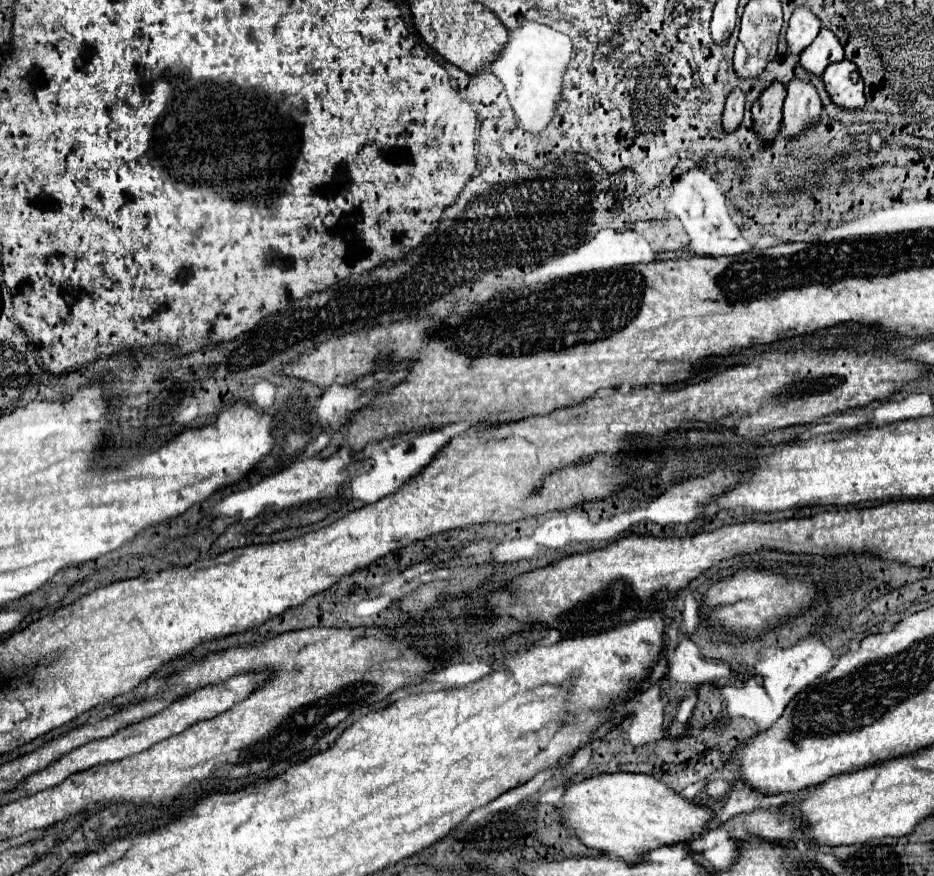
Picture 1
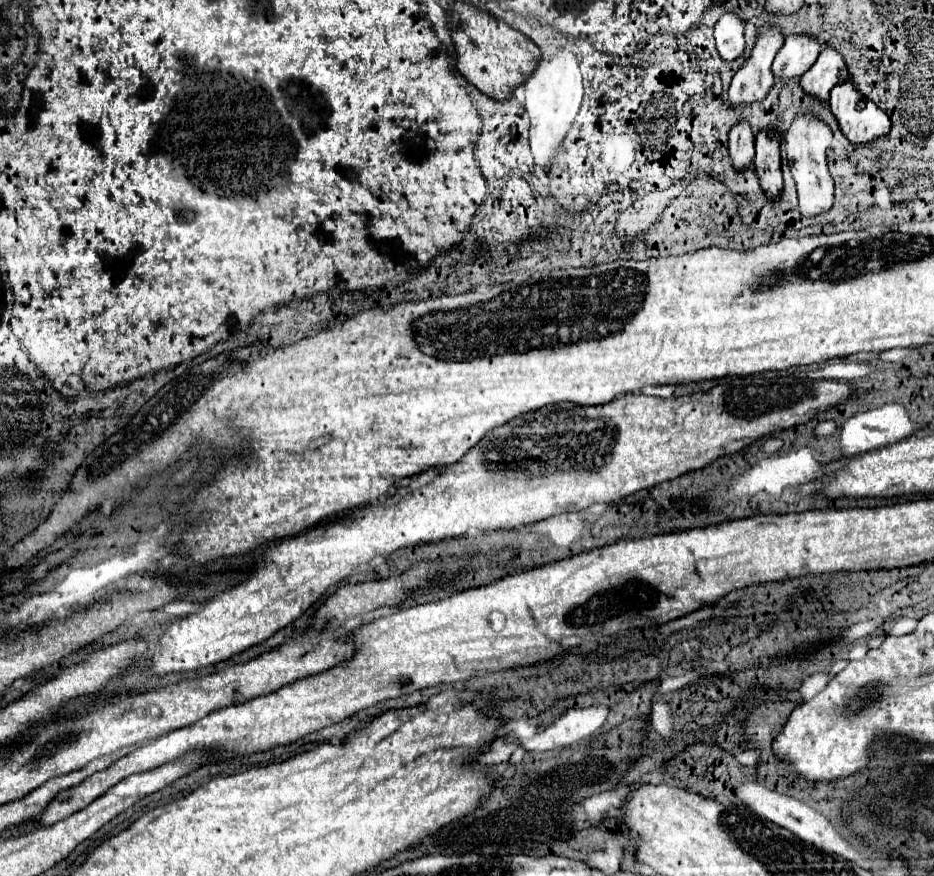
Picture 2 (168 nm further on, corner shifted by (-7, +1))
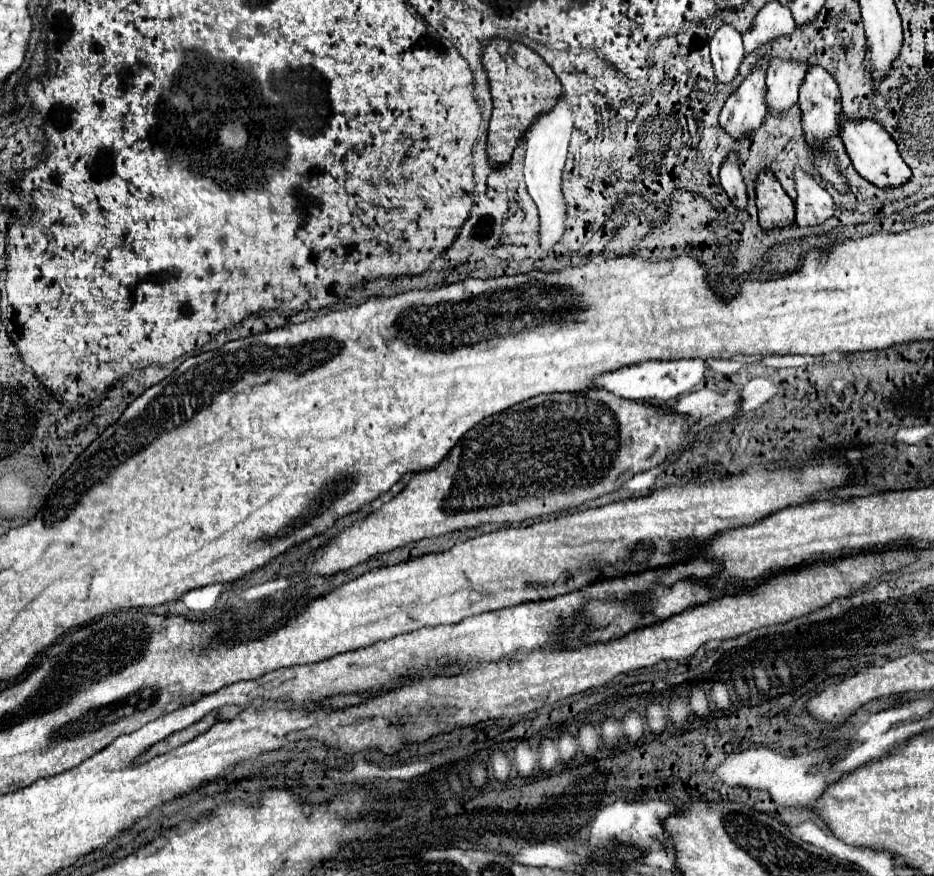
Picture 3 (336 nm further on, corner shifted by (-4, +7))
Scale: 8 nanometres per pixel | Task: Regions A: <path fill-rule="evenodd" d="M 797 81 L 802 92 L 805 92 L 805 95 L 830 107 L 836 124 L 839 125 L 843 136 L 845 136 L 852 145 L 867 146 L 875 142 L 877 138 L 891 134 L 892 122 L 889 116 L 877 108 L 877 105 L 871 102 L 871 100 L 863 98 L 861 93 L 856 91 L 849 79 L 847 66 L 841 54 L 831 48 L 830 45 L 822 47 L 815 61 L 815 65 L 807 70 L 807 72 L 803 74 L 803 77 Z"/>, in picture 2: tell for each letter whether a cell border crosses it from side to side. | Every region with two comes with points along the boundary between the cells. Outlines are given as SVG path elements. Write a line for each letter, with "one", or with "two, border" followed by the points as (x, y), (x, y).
A: two, border (848, 77), (843, 83), (838, 83), (830, 91), (828, 104)

